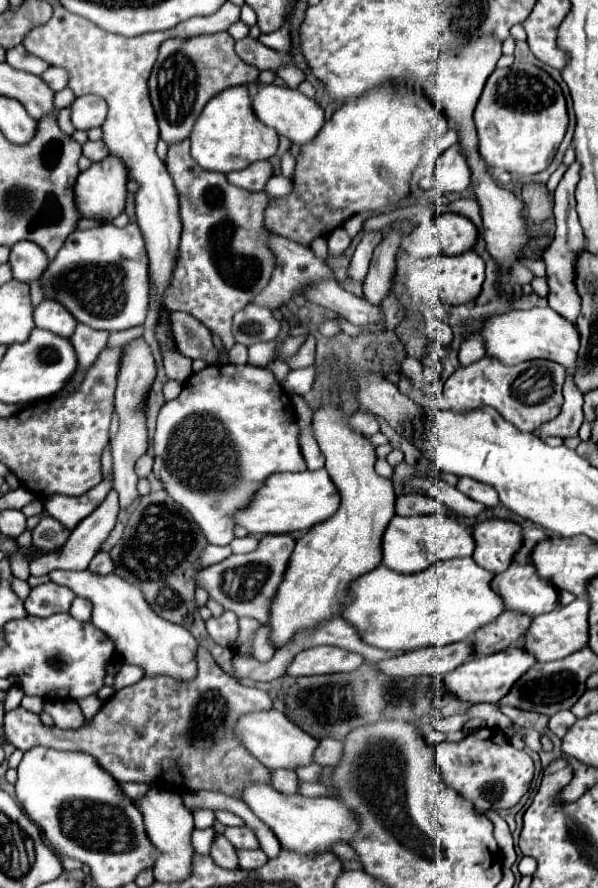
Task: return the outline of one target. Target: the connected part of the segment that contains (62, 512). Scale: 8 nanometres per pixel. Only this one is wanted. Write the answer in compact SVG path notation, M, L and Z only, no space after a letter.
M103 480L83 496L47 496L43 498L45 512L59 520L65 528L73 530L83 518L87 518L107 496L113 480Z

